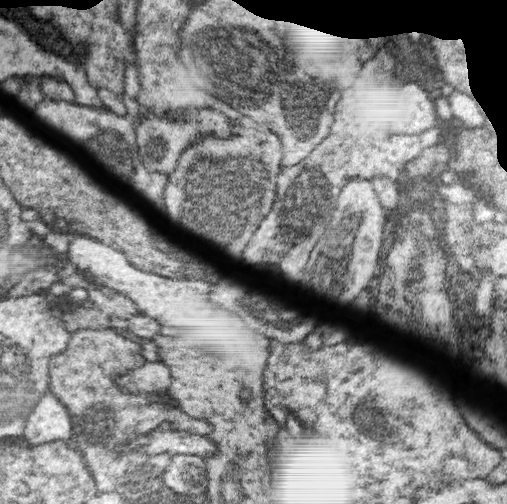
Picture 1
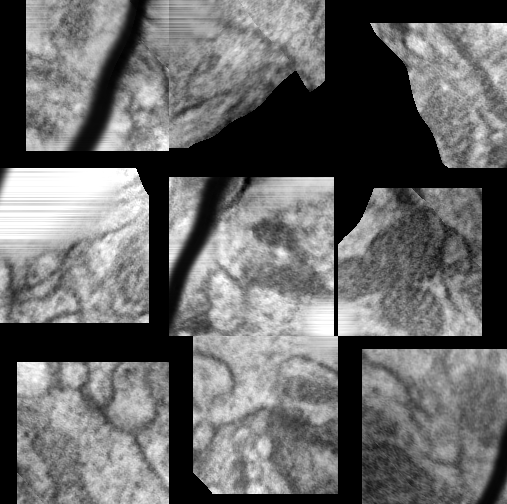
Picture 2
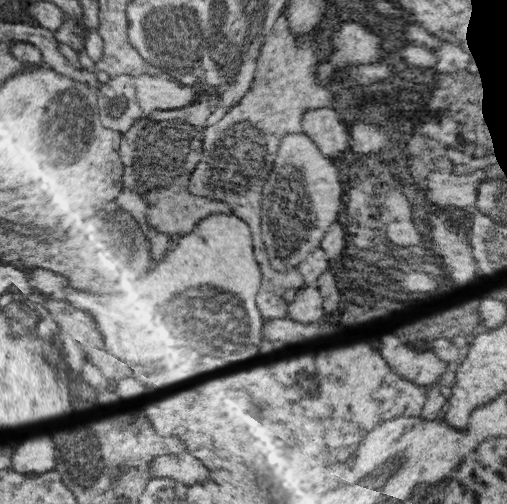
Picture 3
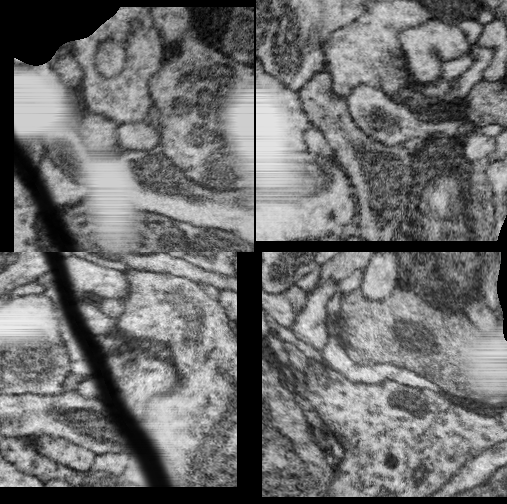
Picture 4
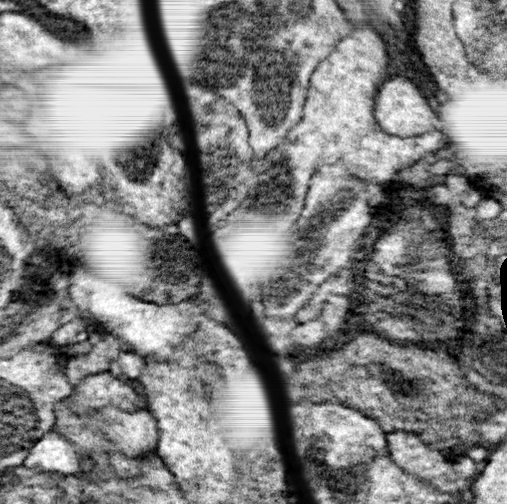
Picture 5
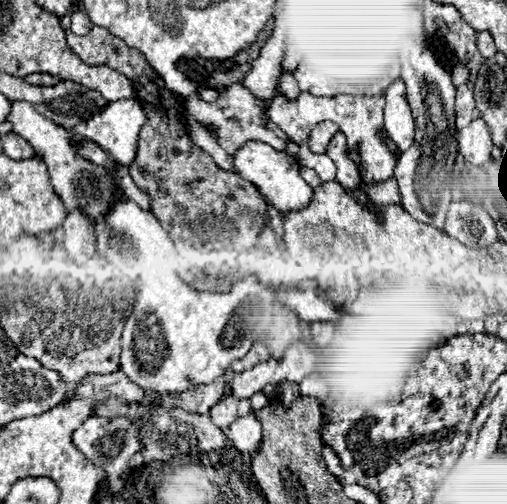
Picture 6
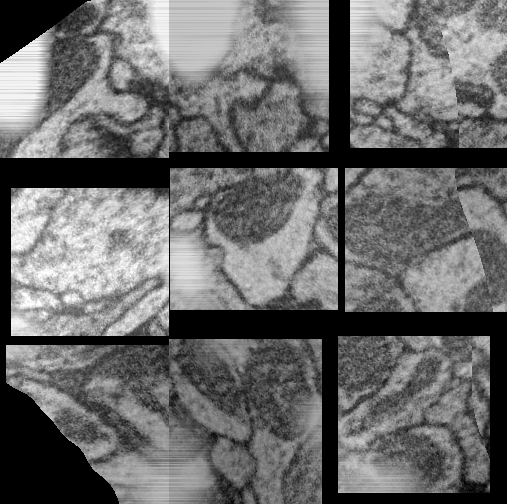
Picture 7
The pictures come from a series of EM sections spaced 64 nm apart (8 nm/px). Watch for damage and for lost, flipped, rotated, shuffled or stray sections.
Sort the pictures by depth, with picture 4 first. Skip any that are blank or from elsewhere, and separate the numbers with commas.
4, 6, 2, 5, 1, 3, 7

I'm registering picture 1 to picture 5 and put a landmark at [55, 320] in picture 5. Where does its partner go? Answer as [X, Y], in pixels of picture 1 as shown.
[54, 272]

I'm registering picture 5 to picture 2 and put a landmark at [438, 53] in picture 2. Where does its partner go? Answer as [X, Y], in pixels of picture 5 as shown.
[473, 227]

